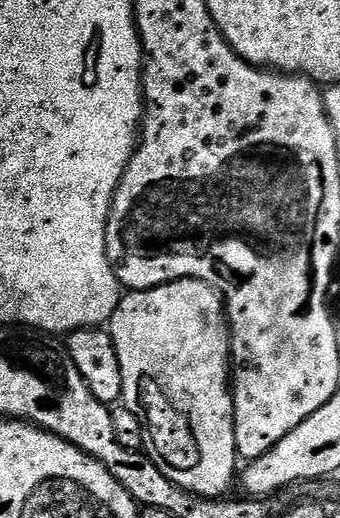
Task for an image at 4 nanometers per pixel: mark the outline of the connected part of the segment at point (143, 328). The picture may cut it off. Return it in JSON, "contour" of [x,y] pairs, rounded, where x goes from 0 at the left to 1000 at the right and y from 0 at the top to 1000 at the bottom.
{"contour":[[[524,539],[506,546],[488,546],[471,554],[453,554],[435,562],[374,562],[353,575],[344,597],[332,604],[321,637],[338,672],[344,674],[344,697],[356,705],[356,736],[362,737],[359,784],[376,786],[391,799],[421,817],[429,840],[426,876],[435,886],[447,886],[532,944],[544,944],[571,956],[588,956],[606,963],[650,963],[671,954],[679,931],[694,931],[697,873],[691,867],[691,766],[685,761],[685,710],[679,707],[679,643],[668,622],[668,604],[656,591],[656,577],[612,546],[594,546],[576,539]]]}

